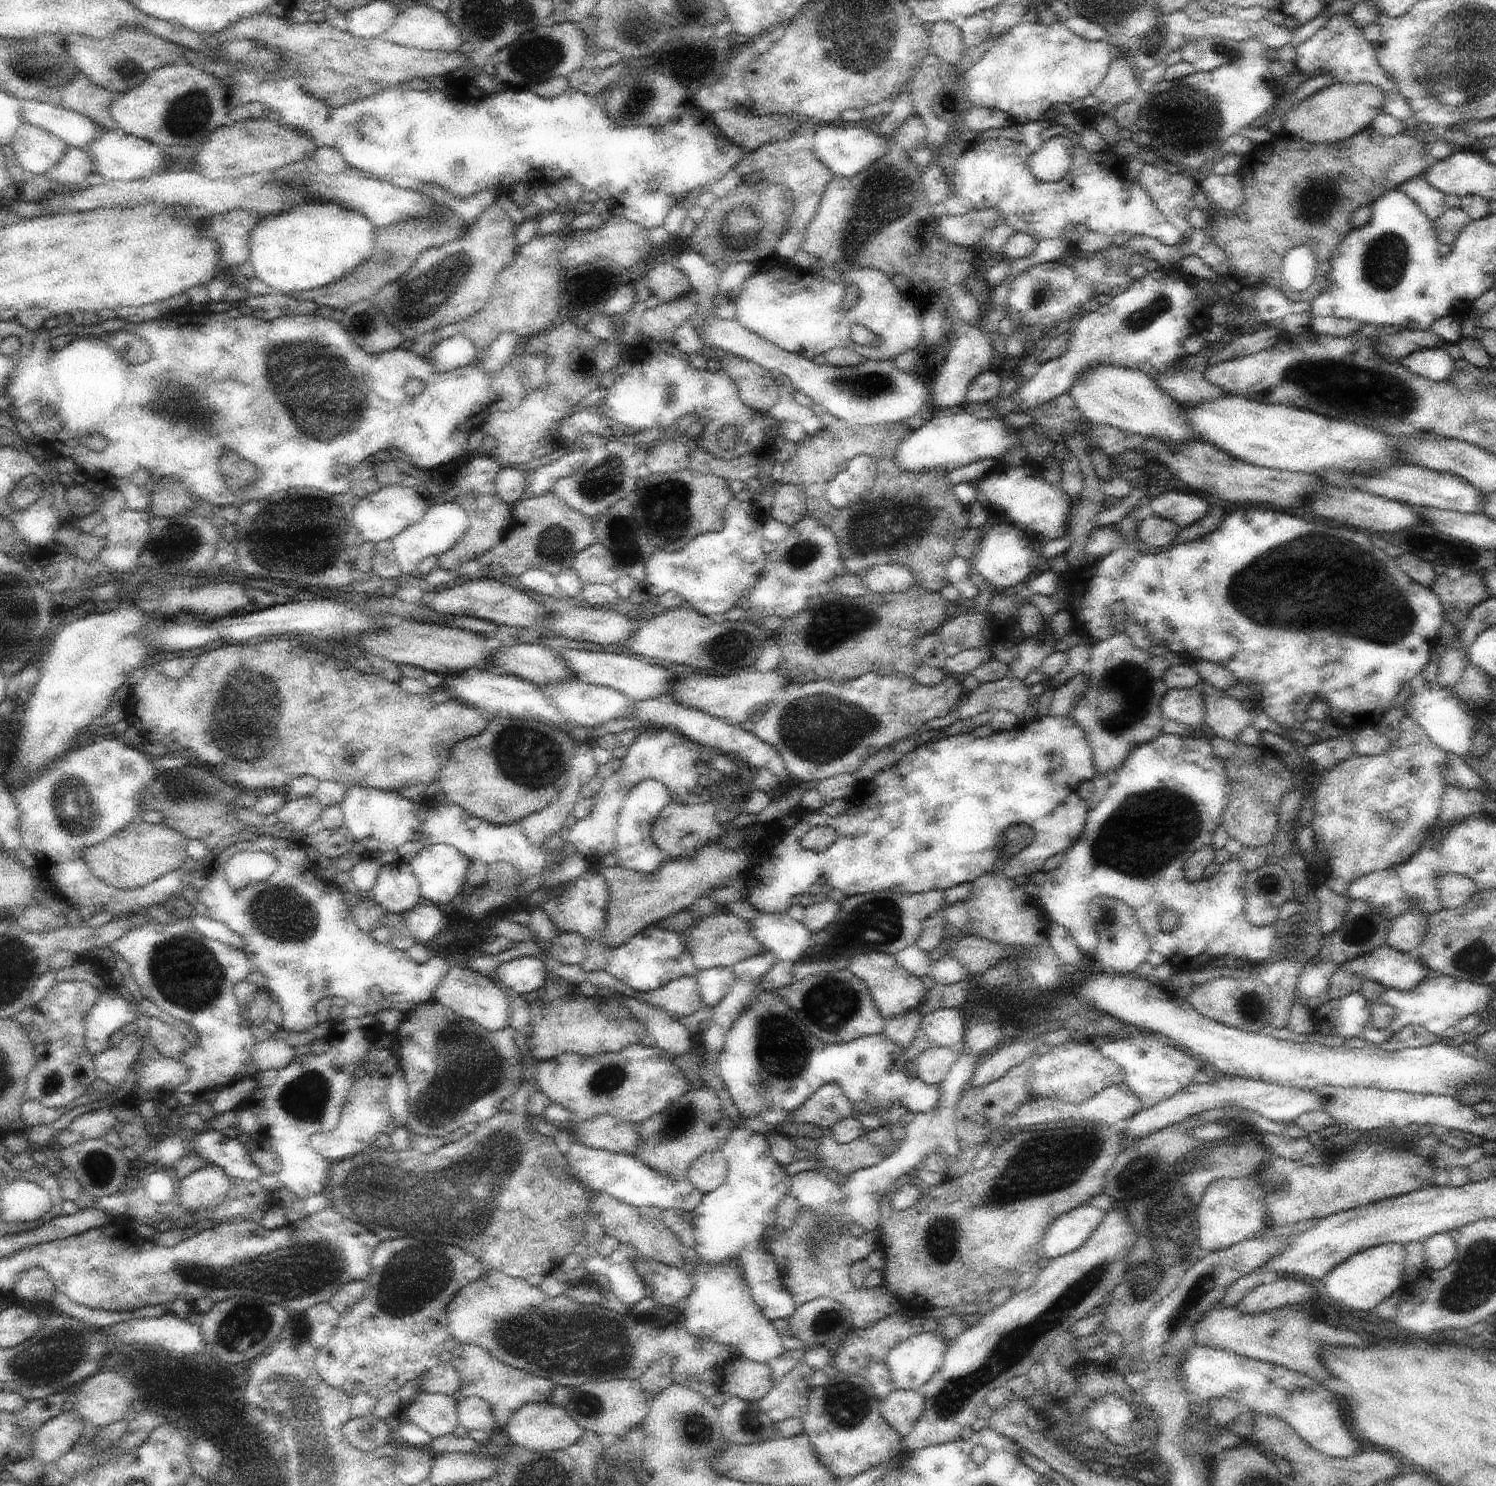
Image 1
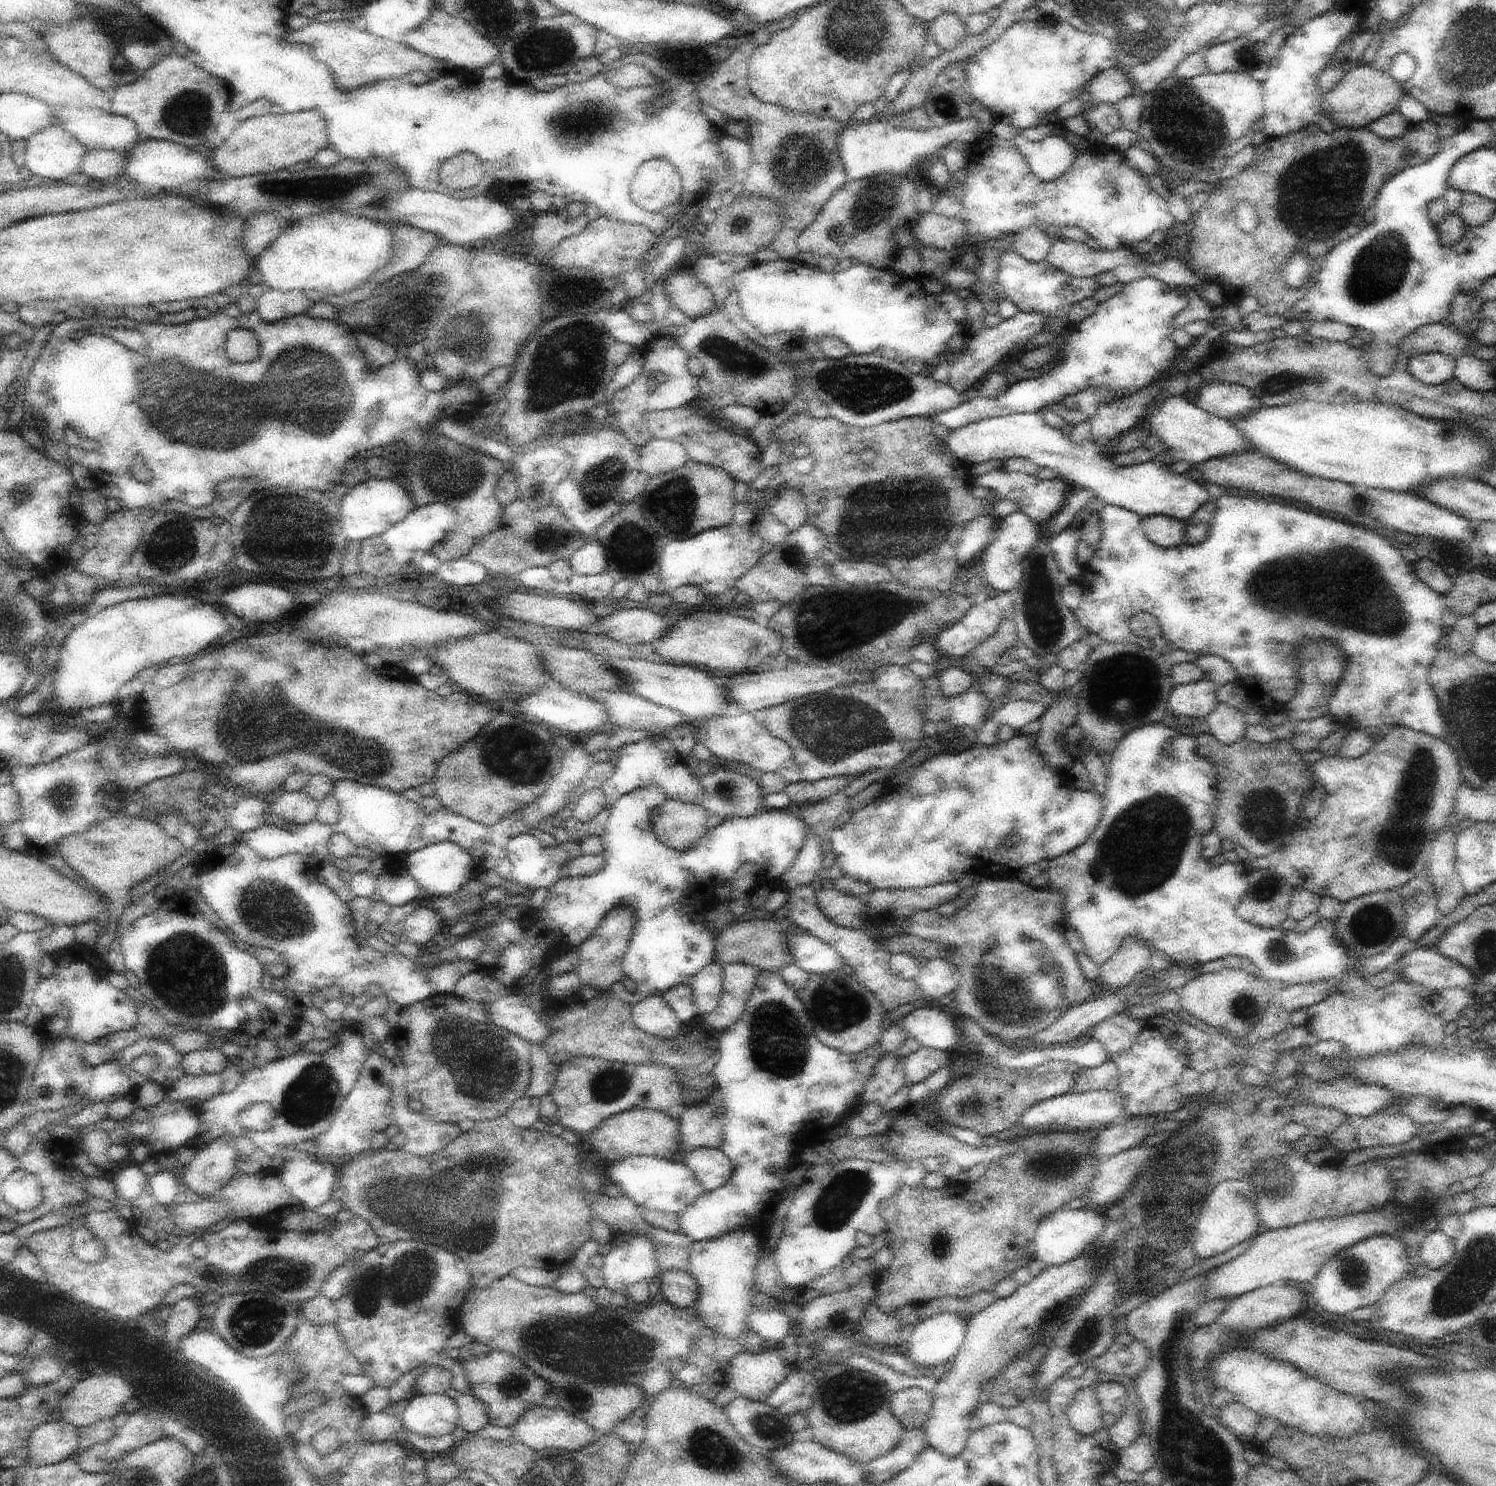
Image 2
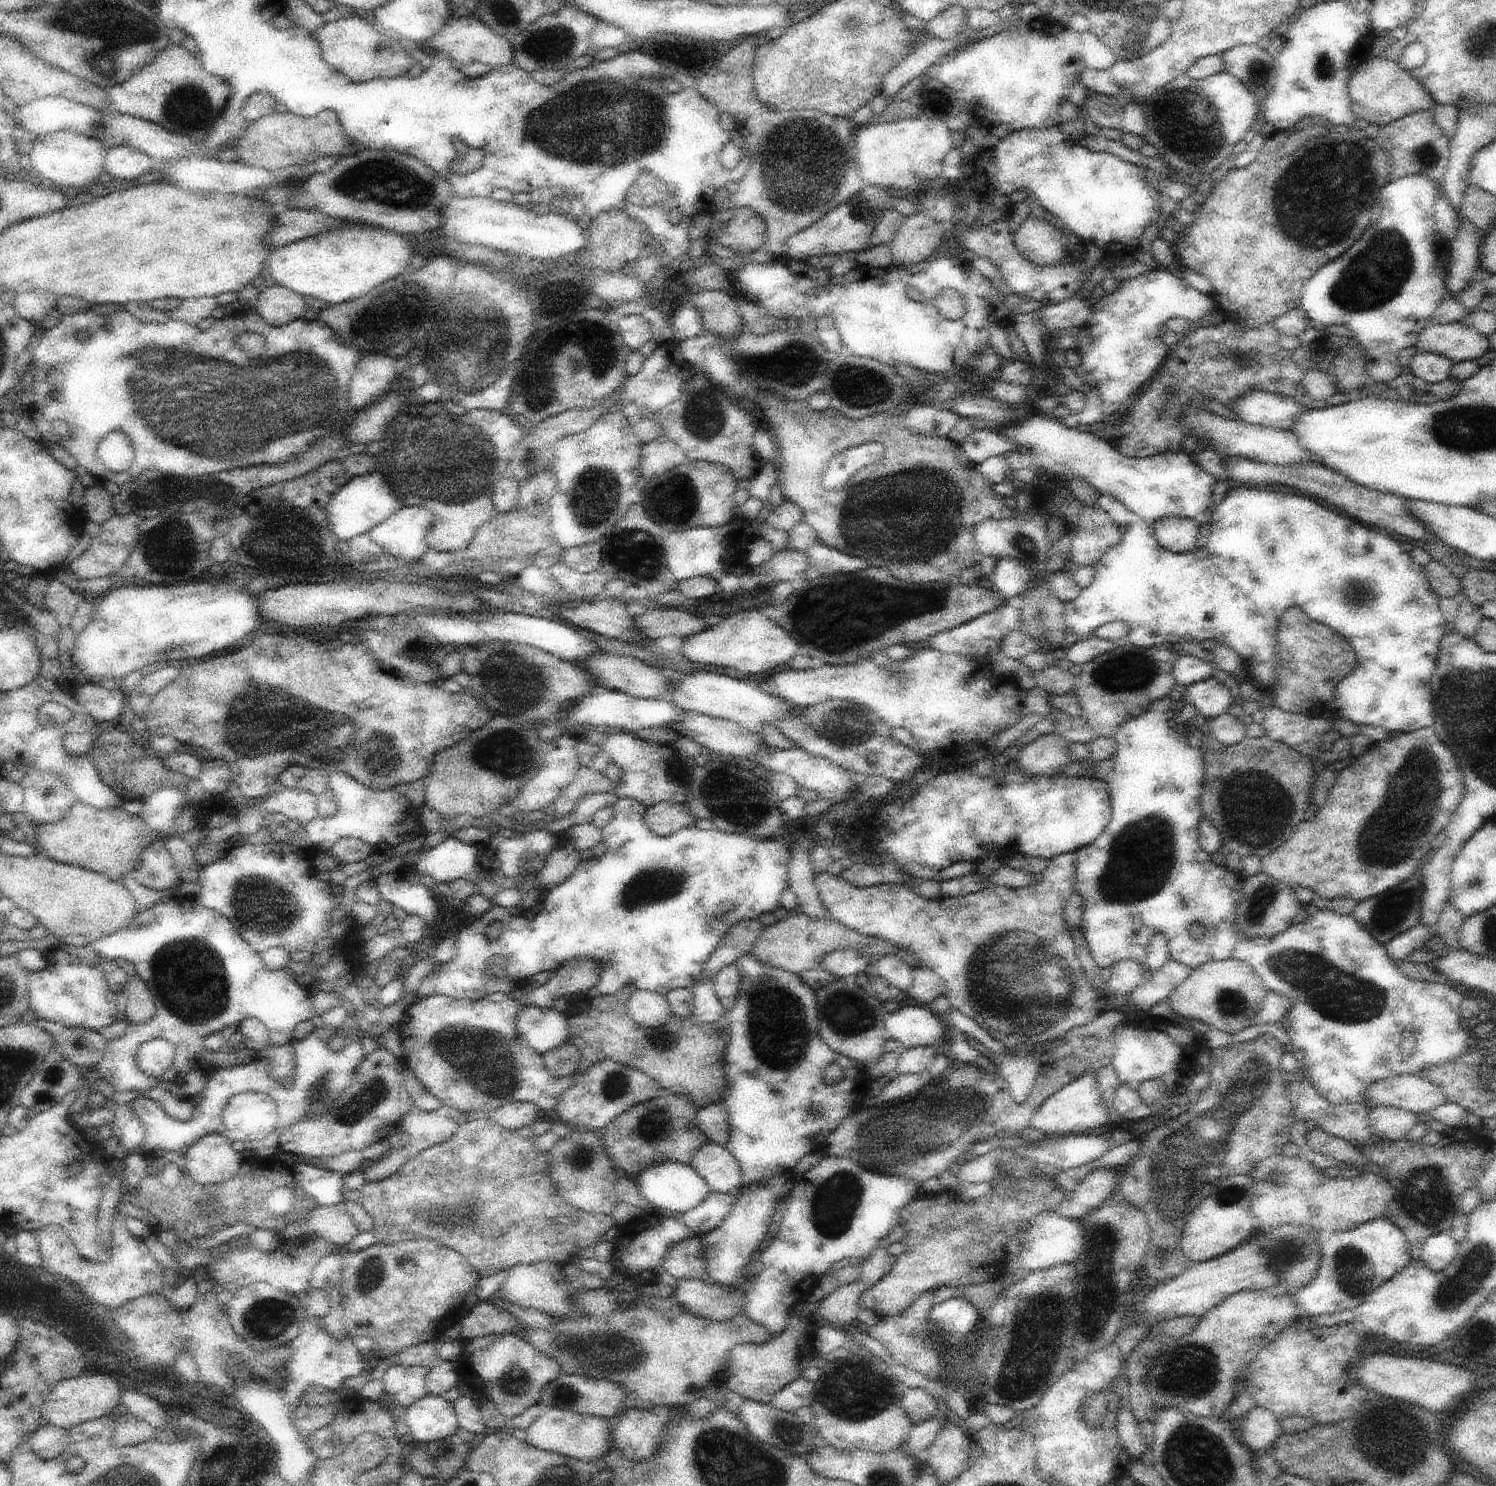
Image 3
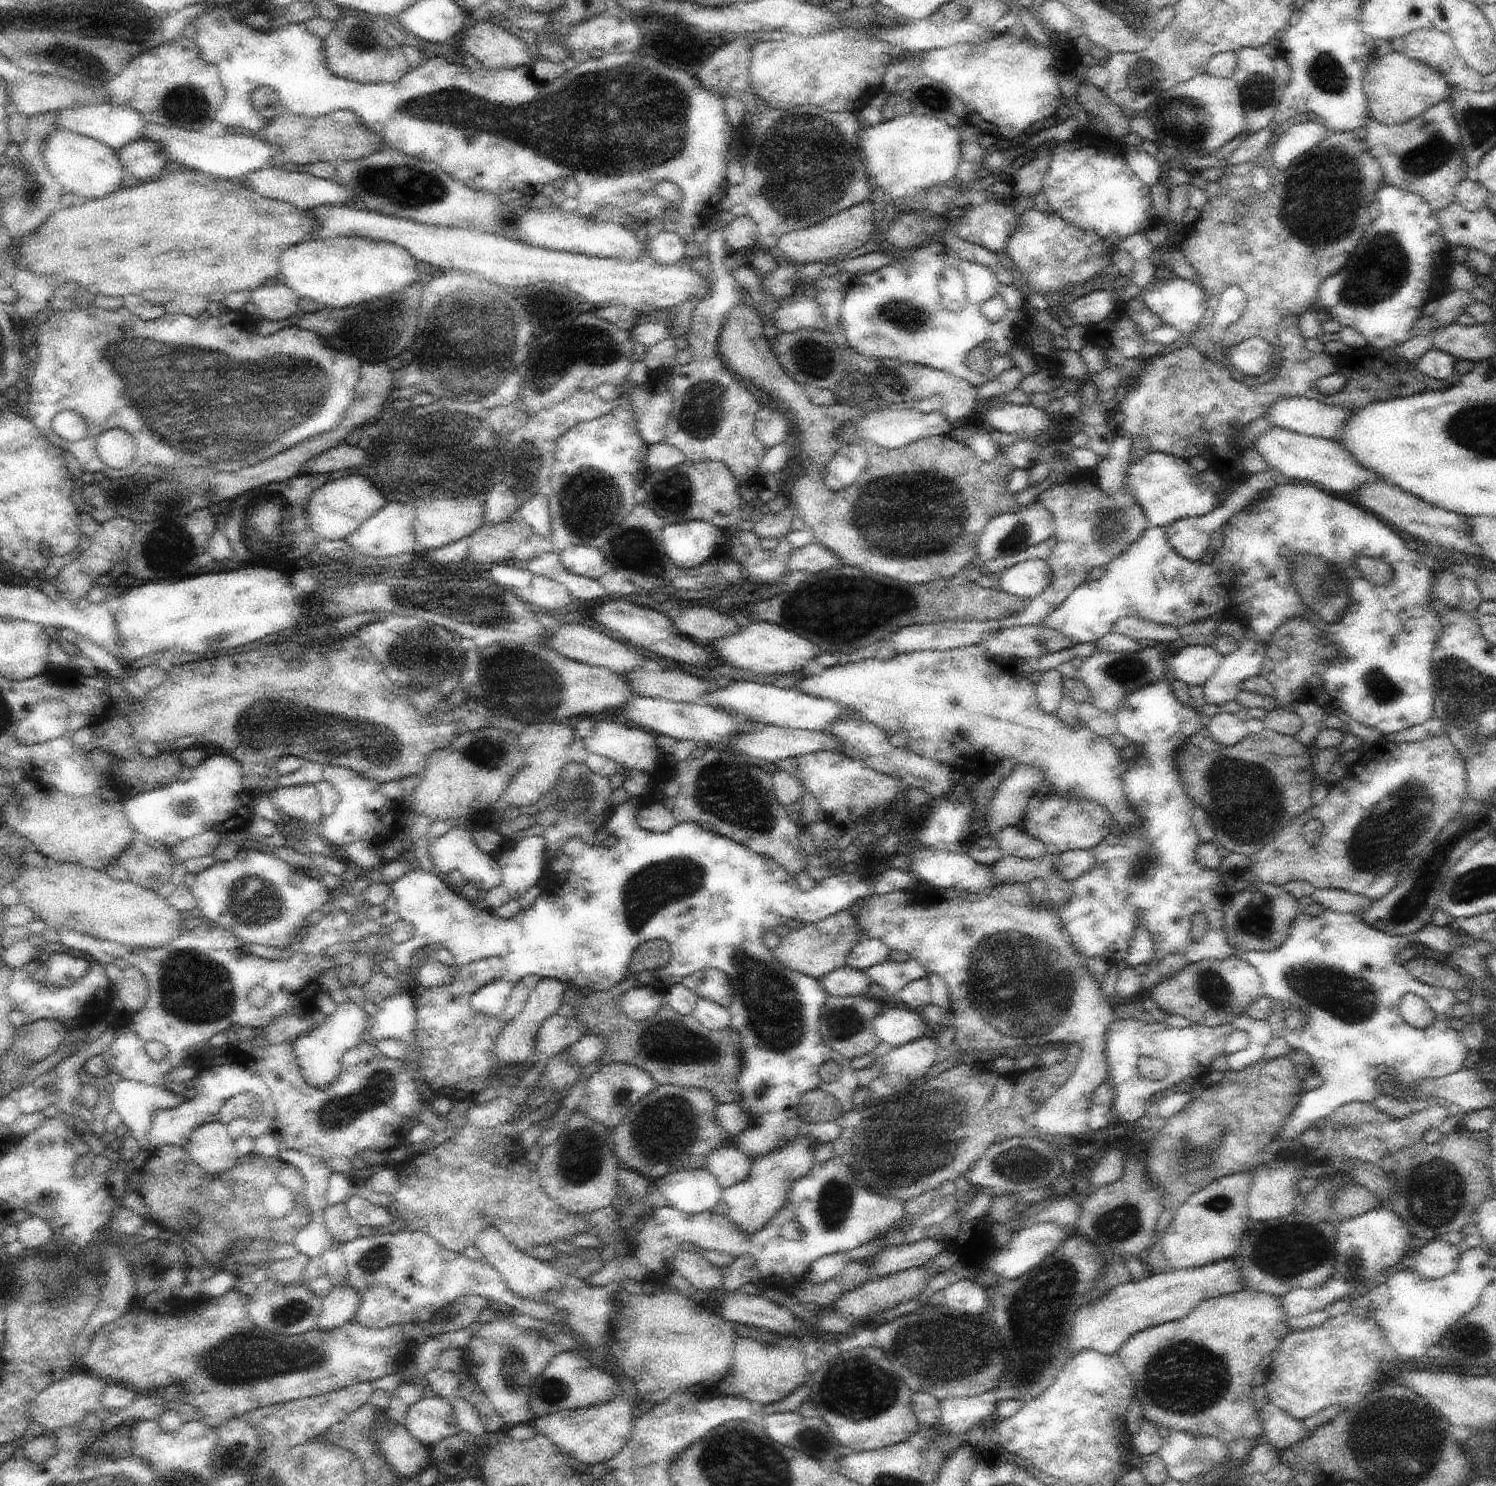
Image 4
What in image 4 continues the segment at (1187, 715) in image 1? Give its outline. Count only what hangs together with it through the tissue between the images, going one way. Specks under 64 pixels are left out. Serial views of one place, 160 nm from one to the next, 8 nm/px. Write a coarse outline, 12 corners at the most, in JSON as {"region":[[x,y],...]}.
{"region":[[1244,635],[1203,684],[1205,702],[1236,701],[1259,674],[1266,645]]}

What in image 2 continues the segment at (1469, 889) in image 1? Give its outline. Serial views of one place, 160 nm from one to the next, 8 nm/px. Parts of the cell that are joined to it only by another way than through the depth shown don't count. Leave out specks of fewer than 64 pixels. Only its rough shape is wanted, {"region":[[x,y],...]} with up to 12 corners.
{"region":[[1446,821],[1426,868],[1442,917],[1467,897],[1455,869],[1460,821]]}

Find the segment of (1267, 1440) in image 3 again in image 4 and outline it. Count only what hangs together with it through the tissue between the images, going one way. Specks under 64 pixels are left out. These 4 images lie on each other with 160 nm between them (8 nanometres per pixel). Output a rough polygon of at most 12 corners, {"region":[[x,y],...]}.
{"region":[[1272,1403],[1259,1415],[1278,1453],[1310,1434],[1301,1420]]}

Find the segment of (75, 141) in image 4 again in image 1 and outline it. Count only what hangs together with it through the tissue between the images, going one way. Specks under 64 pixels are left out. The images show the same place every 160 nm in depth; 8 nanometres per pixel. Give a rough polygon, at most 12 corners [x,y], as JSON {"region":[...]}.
{"region":[[30,123],[10,146],[24,170],[53,169],[69,149]]}

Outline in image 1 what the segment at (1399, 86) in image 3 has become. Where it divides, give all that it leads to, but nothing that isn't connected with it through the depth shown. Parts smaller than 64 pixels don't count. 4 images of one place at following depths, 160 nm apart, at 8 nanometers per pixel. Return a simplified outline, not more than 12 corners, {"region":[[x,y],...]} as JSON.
{"region":[[1374,84],[1331,86],[1283,118],[1280,132],[1343,142],[1383,113]]}

